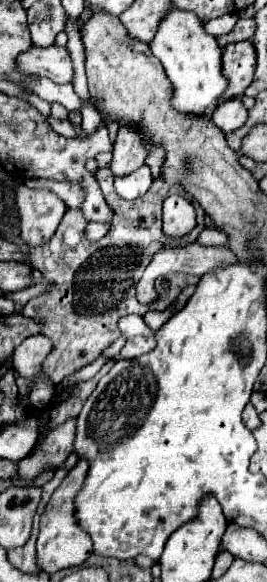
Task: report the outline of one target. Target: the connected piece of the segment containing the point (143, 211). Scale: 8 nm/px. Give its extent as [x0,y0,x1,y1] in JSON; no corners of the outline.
[22,168,196,384]

